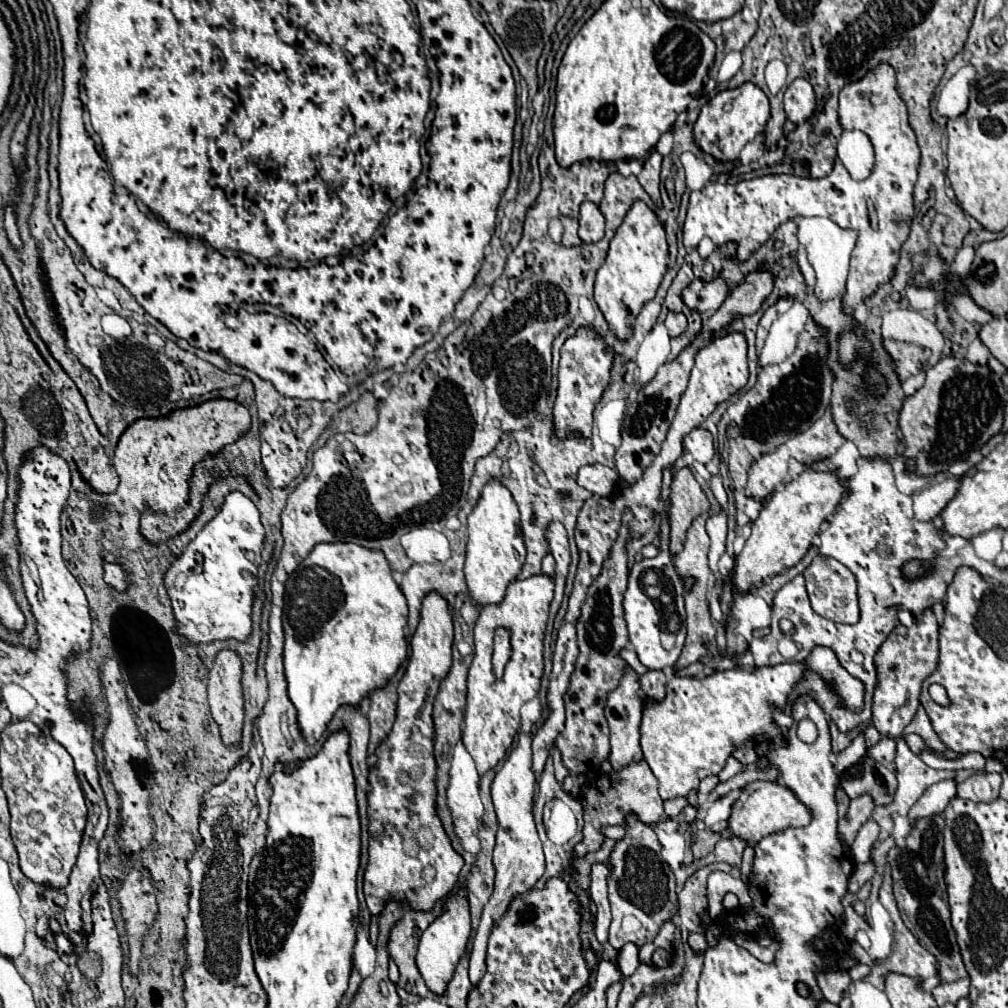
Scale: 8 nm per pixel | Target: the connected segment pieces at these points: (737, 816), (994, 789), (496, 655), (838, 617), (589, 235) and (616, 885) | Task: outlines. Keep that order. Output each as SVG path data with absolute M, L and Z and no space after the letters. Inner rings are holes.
M753 781L743 787L739 799L735 801L733 813L729 817L729 829L723 835L729 837L729 833L733 833L737 837L745 837L749 843L757 843L765 835L781 833L789 827L805 827L809 821L809 807L805 807L789 787L771 781Z
M999 773L971 775L969 779L959 783L957 797L971 799L971 801L993 801L999 797L999 787L1001 787Z
M497 627L493 641L493 675L495 679L503 677L503 669L511 659L511 629Z
M815 555L815 559L805 569L803 575L807 581L807 593L809 593L815 613L819 613L821 617L835 621L835 623L857 623L857 619L859 619L857 593L855 593L857 583L855 583L853 573L849 569L845 569L845 565L841 565L839 561L833 561L831 557Z
M585 201L579 209L579 237L585 243L599 241L605 233L605 219L599 211L599 207L591 201Z
M627 813L625 837L615 843L615 849L609 857L611 873L607 877L609 887L609 903L611 903L611 927L609 927L609 945L617 951L623 949L625 943L635 943L643 947L653 943L661 925L671 921L679 913L677 885L675 875L669 865L661 859L661 843L651 825L643 823L635 813ZM623 925L633 925L633 931L623 931Z

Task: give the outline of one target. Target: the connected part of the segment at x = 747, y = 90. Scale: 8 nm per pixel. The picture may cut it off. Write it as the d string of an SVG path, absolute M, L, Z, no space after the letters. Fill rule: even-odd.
M743 83L735 89L723 89L701 109L693 125L695 145L715 161L735 161L739 159L741 149L747 143L753 143L753 139L761 133L761 119L769 121L769 101L757 85Z

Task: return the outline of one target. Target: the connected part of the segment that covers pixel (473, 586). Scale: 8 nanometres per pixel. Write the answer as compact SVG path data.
M489 479L483 487L481 497L475 509L469 513L469 539L467 539L467 559L465 559L465 577L469 595L475 603L497 603L505 597L509 581L515 581L521 565L525 561L525 545L517 503L513 501L509 489L499 479Z

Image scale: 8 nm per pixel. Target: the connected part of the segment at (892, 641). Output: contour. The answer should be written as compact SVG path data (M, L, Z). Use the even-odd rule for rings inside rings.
M925 609L919 619L913 621L911 627L897 625L885 643L879 647L875 655L875 671L877 671L877 683L873 693L873 725L879 729L883 737L897 739L901 737L903 729L911 723L911 719L917 713L919 707L919 691L921 683L933 669L937 667L937 617L933 609Z

